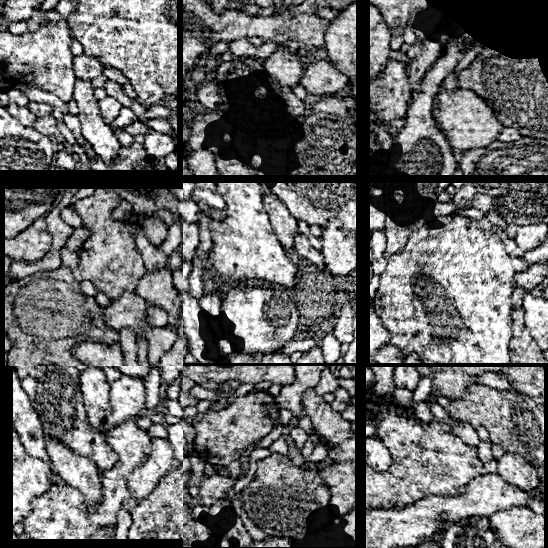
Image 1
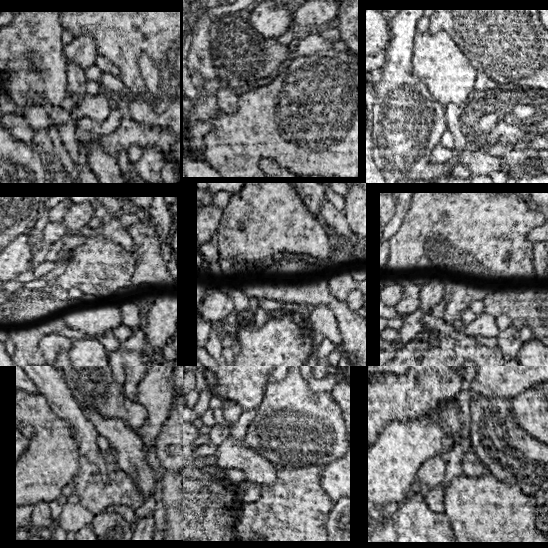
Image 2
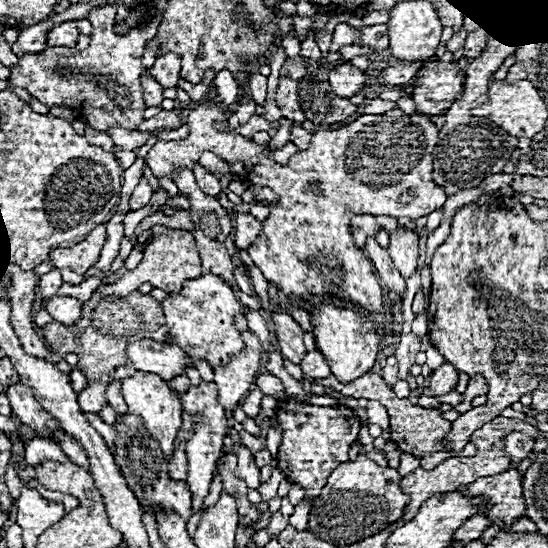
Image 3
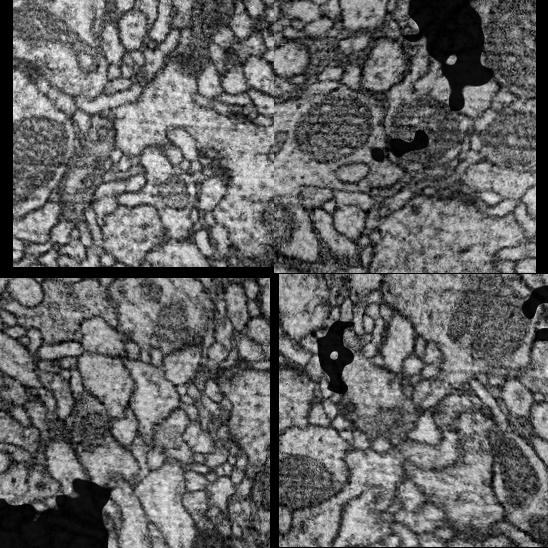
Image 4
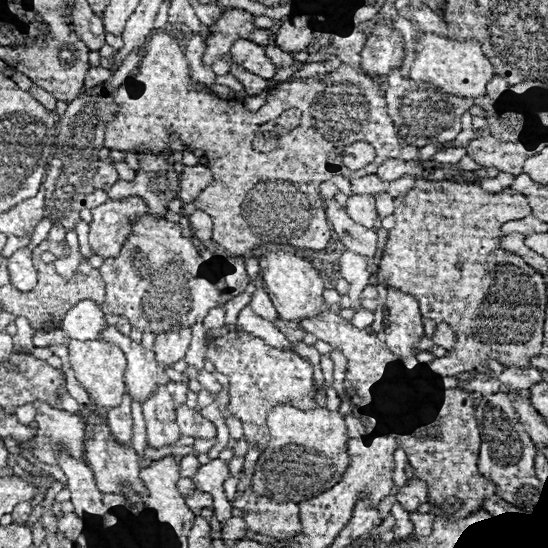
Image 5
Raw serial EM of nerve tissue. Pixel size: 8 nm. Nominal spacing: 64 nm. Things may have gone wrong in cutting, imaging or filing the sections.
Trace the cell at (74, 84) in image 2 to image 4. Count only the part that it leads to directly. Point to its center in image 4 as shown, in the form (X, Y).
(112, 46)

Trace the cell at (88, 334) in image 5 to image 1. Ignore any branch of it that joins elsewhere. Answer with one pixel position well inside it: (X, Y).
(106, 360)

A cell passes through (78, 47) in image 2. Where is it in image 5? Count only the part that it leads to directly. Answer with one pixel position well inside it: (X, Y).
(127, 0)

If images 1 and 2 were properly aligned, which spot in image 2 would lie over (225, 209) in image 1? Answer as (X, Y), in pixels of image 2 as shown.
(246, 190)

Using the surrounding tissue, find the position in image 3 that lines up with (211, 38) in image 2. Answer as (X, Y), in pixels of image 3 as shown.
(295, 88)

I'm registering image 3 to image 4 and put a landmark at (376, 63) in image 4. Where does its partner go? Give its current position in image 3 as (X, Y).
(428, 87)

